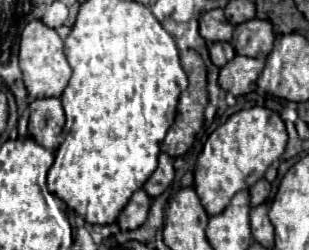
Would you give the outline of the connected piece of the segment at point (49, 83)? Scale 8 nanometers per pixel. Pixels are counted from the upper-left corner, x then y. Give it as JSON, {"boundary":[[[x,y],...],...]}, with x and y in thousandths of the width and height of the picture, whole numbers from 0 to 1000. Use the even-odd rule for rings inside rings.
{"boundary":[[[97,84],[84,100],[84,116],[71,124],[71,164],[65,164],[65,276],[78,292],[78,340],[97,388],[117,396],[117,388],[194,388],[201,380],[233,300],[233,276],[207,220],[207,164],[168,108],[142,100],[136,84]]]}

